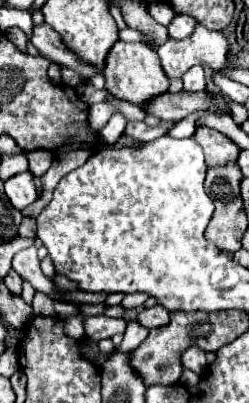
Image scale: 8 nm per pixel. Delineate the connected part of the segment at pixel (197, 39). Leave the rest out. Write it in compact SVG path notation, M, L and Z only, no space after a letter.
M198 24L194 28L194 32L190 34L190 38L184 40L168 40L158 48L158 56L160 56L160 66L166 74L166 78L182 78L182 74L192 68L194 64L200 66L210 66L214 72L222 70L226 66L226 56L230 54L230 42L226 40L226 36L222 32L216 30L206 30L202 24Z

